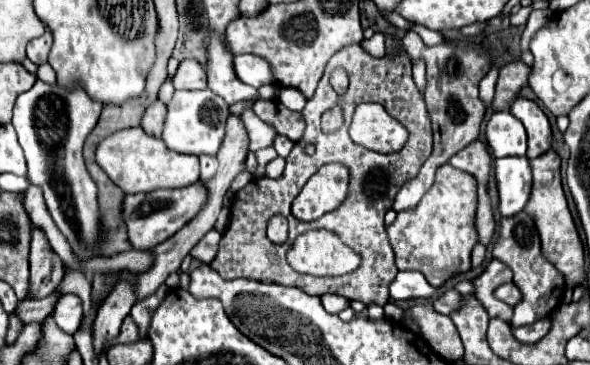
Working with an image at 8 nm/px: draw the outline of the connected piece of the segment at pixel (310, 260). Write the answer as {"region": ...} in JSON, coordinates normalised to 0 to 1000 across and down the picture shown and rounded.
{"region":[[[532,627],[505,644],[492,671],[485,710],[498,742],[536,759],[586,753],[610,732],[610,704],[600,699],[573,644],[553,627]]]}

